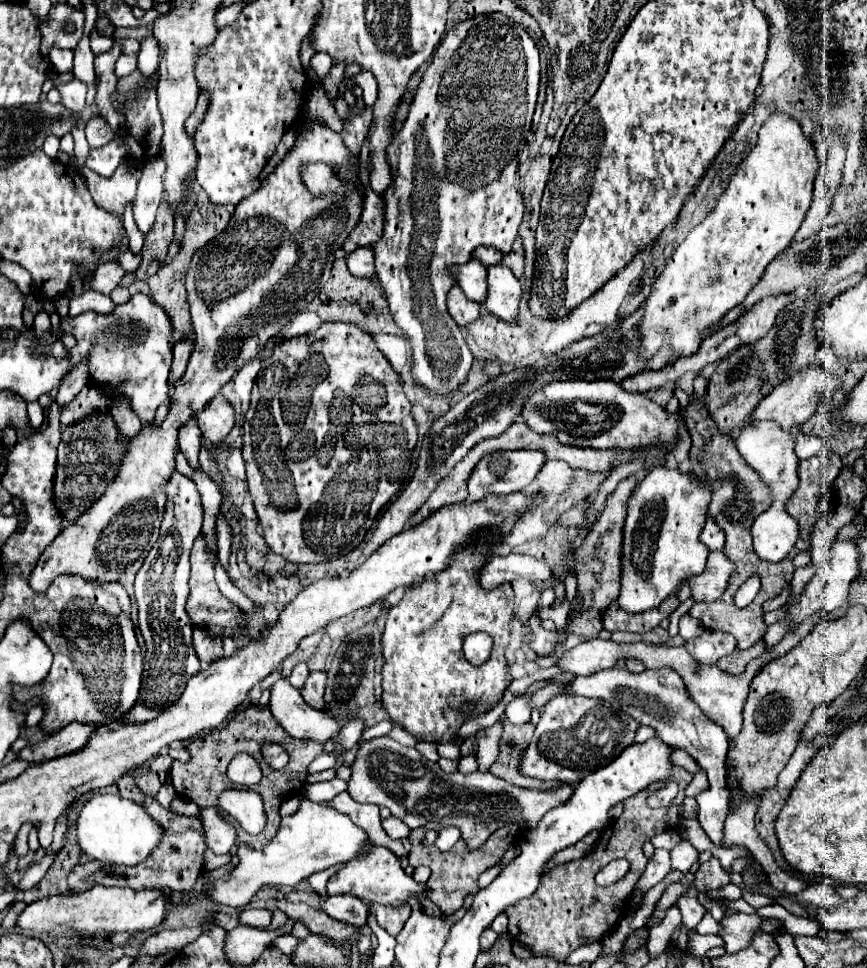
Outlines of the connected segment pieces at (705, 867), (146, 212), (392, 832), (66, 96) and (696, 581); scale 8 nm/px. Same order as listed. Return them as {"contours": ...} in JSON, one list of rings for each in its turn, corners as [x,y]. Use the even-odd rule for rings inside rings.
{"contours":[[[[710,858],[708,862],[700,864],[700,868],[696,872],[696,880],[692,884],[700,892],[704,892],[704,890],[720,890],[720,888],[728,886],[728,882],[730,882],[730,876],[724,872],[718,858]]],[[[156,156],[144,166],[142,176],[138,180],[138,192],[136,192],[136,198],[132,200],[132,210],[134,210],[136,226],[142,234],[150,232],[150,228],[154,224],[156,208],[162,202],[164,168],[166,168],[164,160],[160,156]]],[[[389,817],[391,820],[391,826],[388,828],[384,827],[384,830],[390,836],[390,838],[396,840],[404,837],[408,837],[410,833],[409,827],[400,819],[396,817]]],[[[72,80],[72,82],[64,82],[58,86],[58,92],[62,94],[62,104],[76,112],[84,108],[84,98],[86,98],[86,84],[82,80]]],[[[710,552],[706,568],[700,576],[692,578],[690,598],[694,602],[714,602],[722,596],[728,586],[728,578],[734,574],[734,564],[724,556],[724,552]]]]}

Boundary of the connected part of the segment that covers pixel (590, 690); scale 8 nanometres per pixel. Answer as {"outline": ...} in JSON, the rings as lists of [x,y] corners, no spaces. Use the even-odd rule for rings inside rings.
{"outline":[[[612,668],[612,670],[596,672],[592,676],[578,676],[578,678],[570,680],[564,686],[564,694],[606,700],[608,704],[612,704],[612,708],[632,716],[636,722],[640,722],[644,726],[654,728],[656,738],[664,740],[666,744],[686,750],[700,766],[704,766],[710,788],[696,796],[696,802],[700,808],[698,820],[700,820],[704,832],[708,834],[708,838],[716,846],[722,842],[722,826],[724,826],[724,820],[726,820],[728,808],[730,808],[730,792],[726,786],[726,768],[724,768],[726,766],[724,760],[728,754],[728,738],[726,738],[726,732],[720,726],[712,724],[702,714],[702,710],[692,702],[692,698],[686,694],[684,682],[680,680],[680,676],[674,670],[660,668],[660,670],[644,670],[644,672],[634,674],[634,672],[628,672],[626,668]],[[650,702],[658,702],[658,708],[664,712],[660,716],[646,712],[646,706]]]}

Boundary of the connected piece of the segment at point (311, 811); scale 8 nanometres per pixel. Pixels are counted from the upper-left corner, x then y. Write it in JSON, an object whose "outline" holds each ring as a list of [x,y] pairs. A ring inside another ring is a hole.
{"outline":[[[300,794],[300,802],[300,810],[294,816],[282,818],[278,834],[262,852],[248,852],[248,848],[240,846],[240,864],[222,878],[212,880],[208,892],[202,896],[208,896],[216,904],[244,908],[262,886],[294,886],[314,872],[346,864],[368,848],[368,834],[346,814],[340,814],[332,806],[312,802],[304,794]]]}

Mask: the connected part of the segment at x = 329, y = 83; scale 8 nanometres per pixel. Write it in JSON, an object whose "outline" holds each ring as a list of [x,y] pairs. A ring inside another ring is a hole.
{"outline":[[[334,64],[332,72],[324,78],[324,88],[326,88],[326,92],[328,92],[332,102],[334,102],[334,96],[338,94],[338,90],[340,90],[342,80],[344,80],[344,70],[346,70],[344,64]]]}

